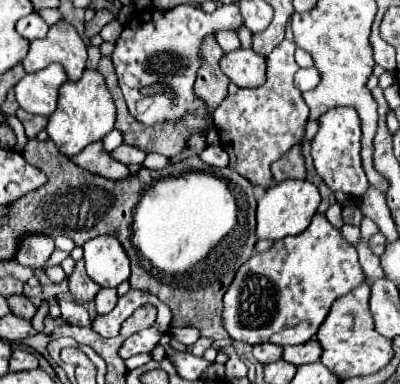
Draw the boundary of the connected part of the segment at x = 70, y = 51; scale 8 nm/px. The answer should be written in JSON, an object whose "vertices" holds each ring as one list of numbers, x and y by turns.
{"vertices":[[65,20,51,26,45,40,31,42,29,54,23,60,23,68,25,72,37,72,53,62,59,62,65,68,69,80,79,80,85,70,85,42,77,34,77,30]]}

